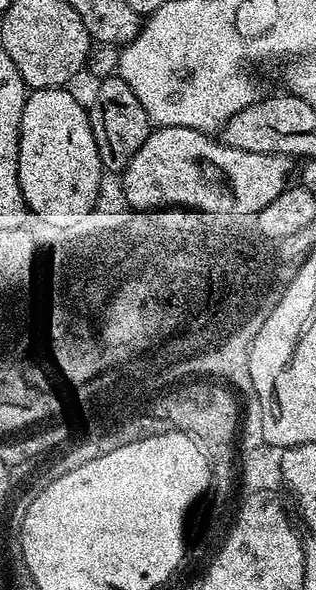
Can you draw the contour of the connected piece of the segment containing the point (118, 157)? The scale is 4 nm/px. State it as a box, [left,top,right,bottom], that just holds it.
[88,76,152,171]

